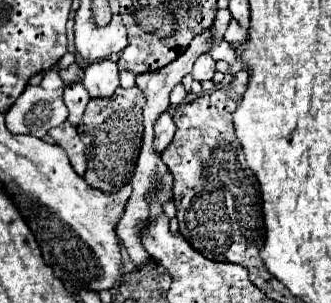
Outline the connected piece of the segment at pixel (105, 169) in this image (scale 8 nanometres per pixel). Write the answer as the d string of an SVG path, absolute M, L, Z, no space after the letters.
M119 87L111 97L91 99L87 103L85 115L77 129L87 147L87 171L83 179L91 187L103 193L115 193L131 181L143 139L143 105L145 95L139 91L139 87Z

